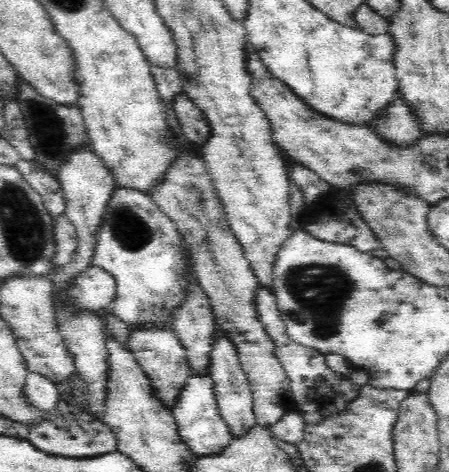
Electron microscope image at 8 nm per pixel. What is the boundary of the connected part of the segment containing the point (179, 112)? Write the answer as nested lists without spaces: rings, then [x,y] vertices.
[[[184,91],[171,98],[171,111],[180,124],[181,136],[201,146],[209,135],[209,125],[200,107]]]

